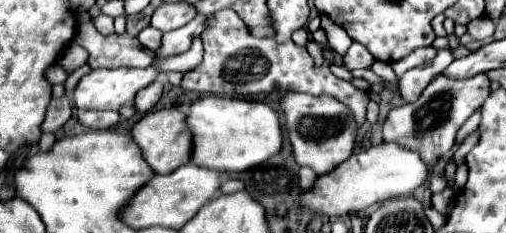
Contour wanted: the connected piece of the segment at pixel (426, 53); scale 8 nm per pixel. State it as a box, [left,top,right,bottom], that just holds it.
[391,46,436,78]

